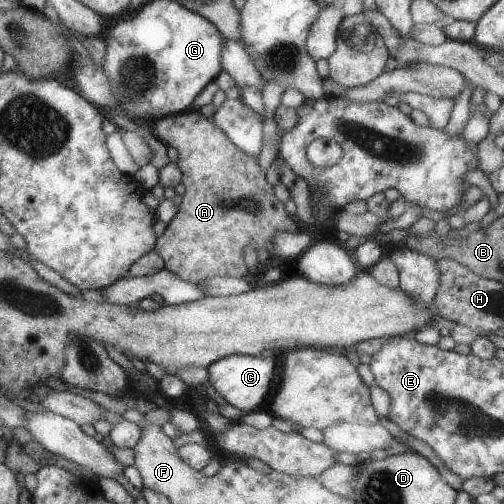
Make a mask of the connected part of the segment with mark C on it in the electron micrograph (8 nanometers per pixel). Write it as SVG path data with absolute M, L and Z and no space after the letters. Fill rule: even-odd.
M227 355L209 364L206 369L206 384L213 387L227 404L235 406L242 413L251 412L255 408L263 406L263 400L267 400L271 396L269 390L271 390L271 382L275 378L275 360L273 358L261 358L259 355Z

